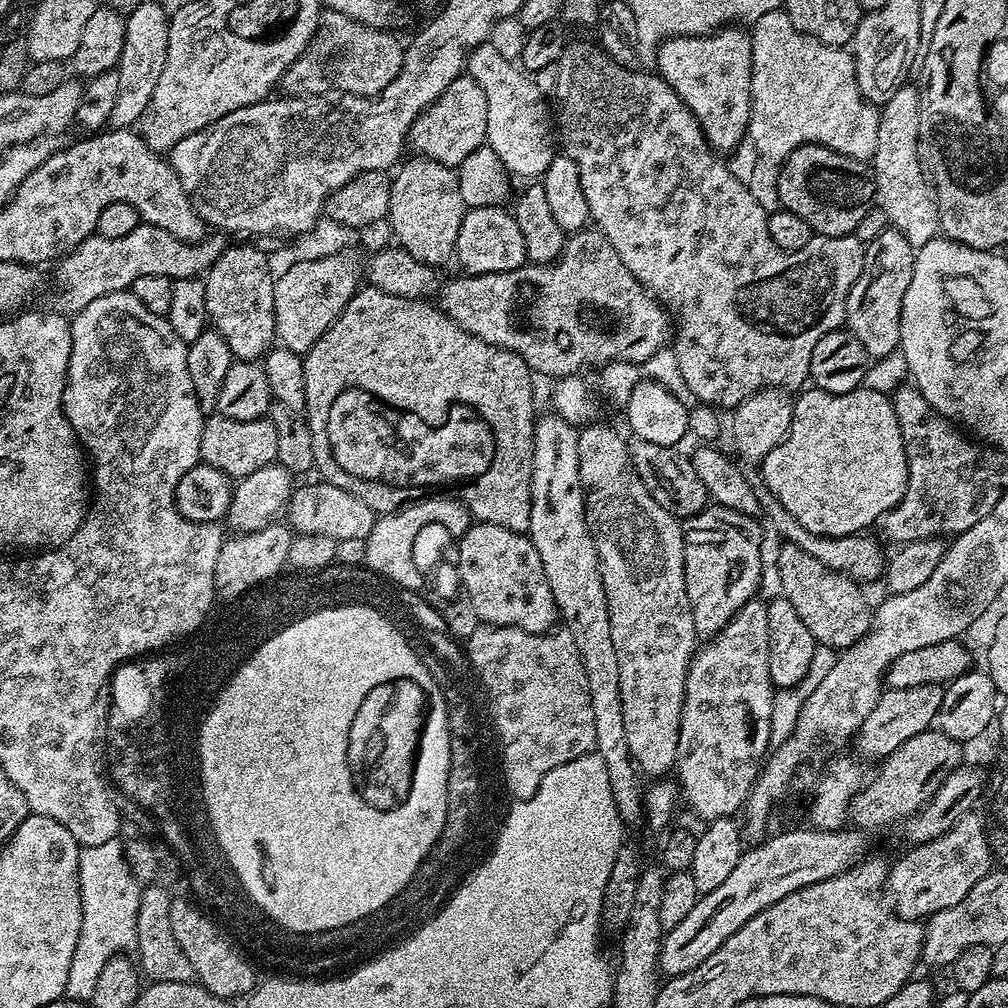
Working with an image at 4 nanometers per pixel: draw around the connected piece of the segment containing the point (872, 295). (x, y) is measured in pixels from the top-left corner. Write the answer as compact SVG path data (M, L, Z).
M894 227L885 228L878 238L867 241L862 274L858 274L850 290L844 307L844 319L847 331L862 342L869 357L879 358L899 349L902 298L906 298L906 286L910 286L915 261L912 244L906 242L903 234Z

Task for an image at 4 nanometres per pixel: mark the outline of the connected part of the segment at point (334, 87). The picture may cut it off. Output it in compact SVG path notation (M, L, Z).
M325 11L320 18L320 29L310 46L286 70L283 91L290 96L321 96L327 92L345 92L369 98L379 96L402 70L405 45L400 44L391 31L372 28L354 18Z

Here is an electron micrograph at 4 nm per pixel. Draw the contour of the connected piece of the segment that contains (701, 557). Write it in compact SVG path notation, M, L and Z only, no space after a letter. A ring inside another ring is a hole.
M709 506L697 516L689 516L683 521L686 594L692 603L694 630L697 637L717 636L734 619L742 605L757 599L759 592L756 591L760 588L760 571L764 568L764 560L760 557L760 547L764 544L764 536L760 533L756 522L753 517L719 506Z

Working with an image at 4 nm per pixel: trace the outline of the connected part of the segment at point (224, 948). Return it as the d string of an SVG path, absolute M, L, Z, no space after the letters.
M173 899L170 906L170 927L174 929L174 939L182 946L182 954L186 954L190 966L194 966L194 977L210 994L221 996L224 1000L232 1000L240 996L244 998L251 993L258 983L258 972L249 971L247 964L232 952L224 940L216 934L215 928L192 912L192 900Z

